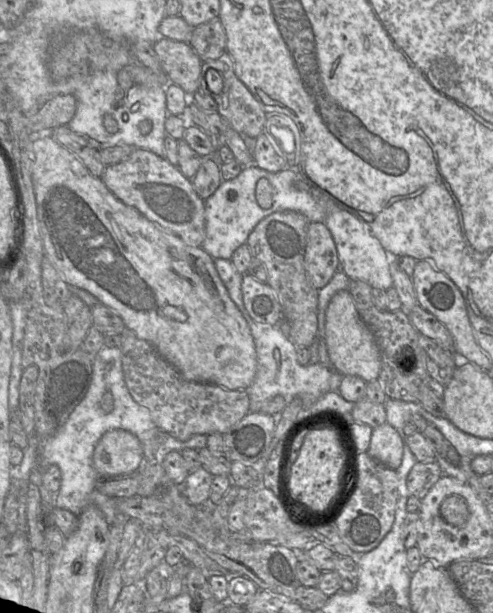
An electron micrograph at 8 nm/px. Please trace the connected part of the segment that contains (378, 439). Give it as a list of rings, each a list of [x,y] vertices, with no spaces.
[[[384,423],[372,431],[371,441],[367,453],[379,463],[396,470],[403,458],[403,442],[389,423]]]

